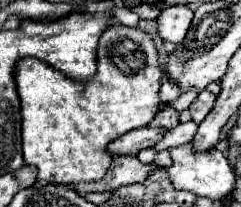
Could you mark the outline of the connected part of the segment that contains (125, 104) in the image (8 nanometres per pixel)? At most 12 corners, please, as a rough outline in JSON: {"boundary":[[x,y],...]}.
{"boundary":[[110,25],[74,81],[22,57],[22,149],[38,179],[100,181],[108,143],[160,103],[154,41]]}

